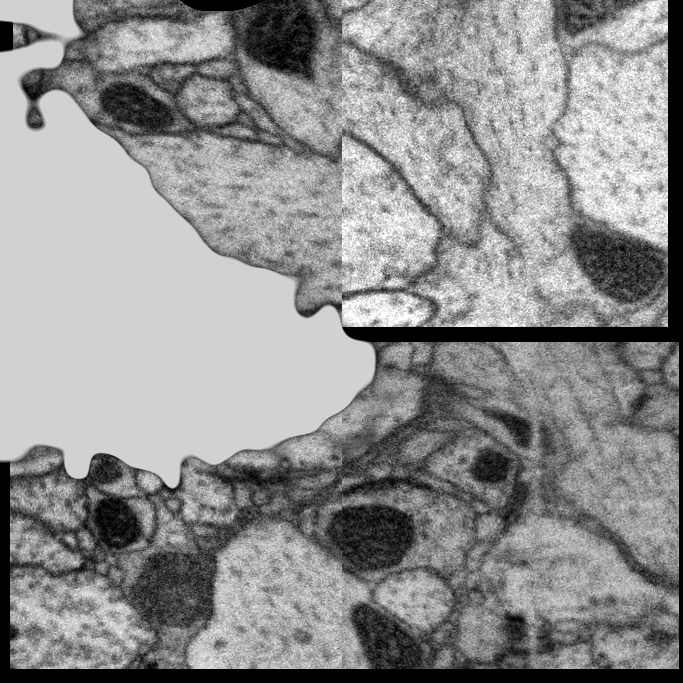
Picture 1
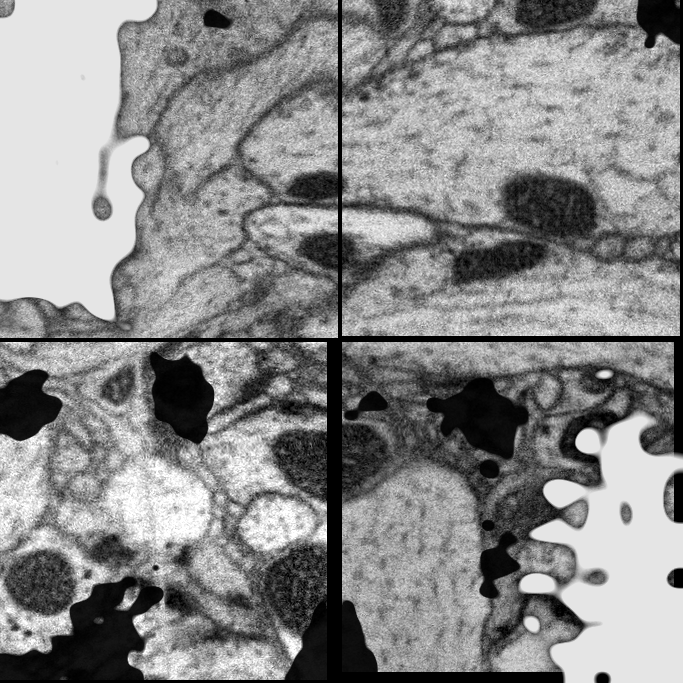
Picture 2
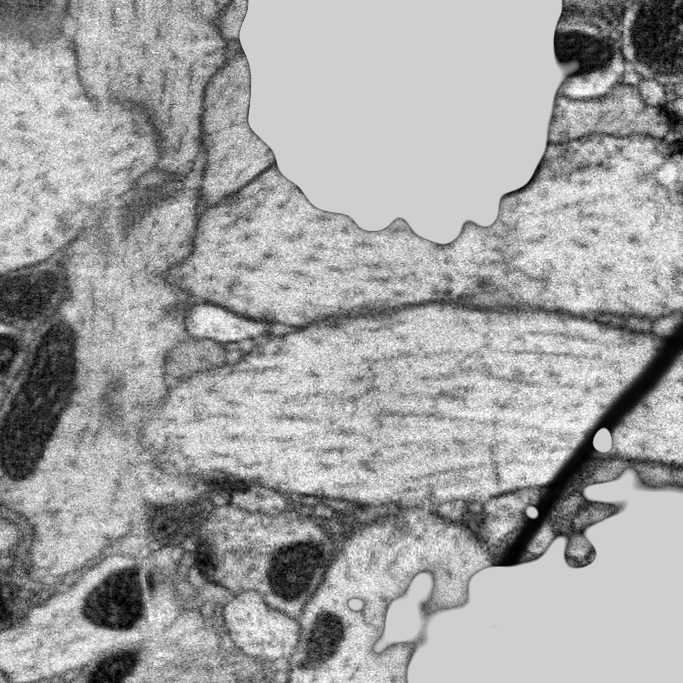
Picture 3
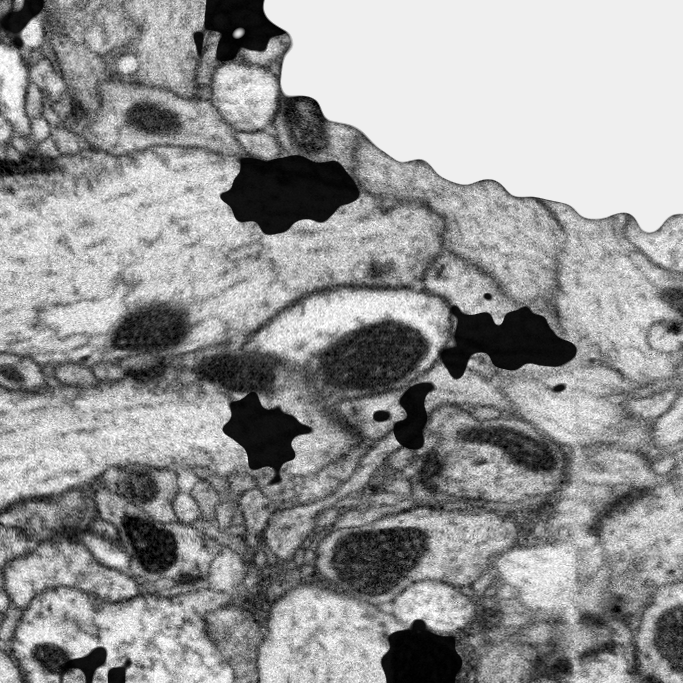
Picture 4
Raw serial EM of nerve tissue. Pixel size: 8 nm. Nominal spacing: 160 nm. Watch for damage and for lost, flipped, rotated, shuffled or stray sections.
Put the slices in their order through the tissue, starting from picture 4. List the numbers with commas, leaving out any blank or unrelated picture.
4, 2, 1, 3

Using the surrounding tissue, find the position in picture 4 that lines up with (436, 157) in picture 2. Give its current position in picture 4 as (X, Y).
(289, 249)

